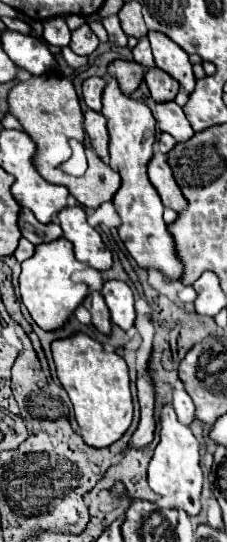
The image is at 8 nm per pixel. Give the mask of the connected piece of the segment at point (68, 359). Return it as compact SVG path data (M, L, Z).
M80 331L72 333L70 337L52 341L52 357L58 379L72 401L84 441L92 447L108 447L118 441L130 427L134 411L126 361L116 351L104 351L96 339Z

